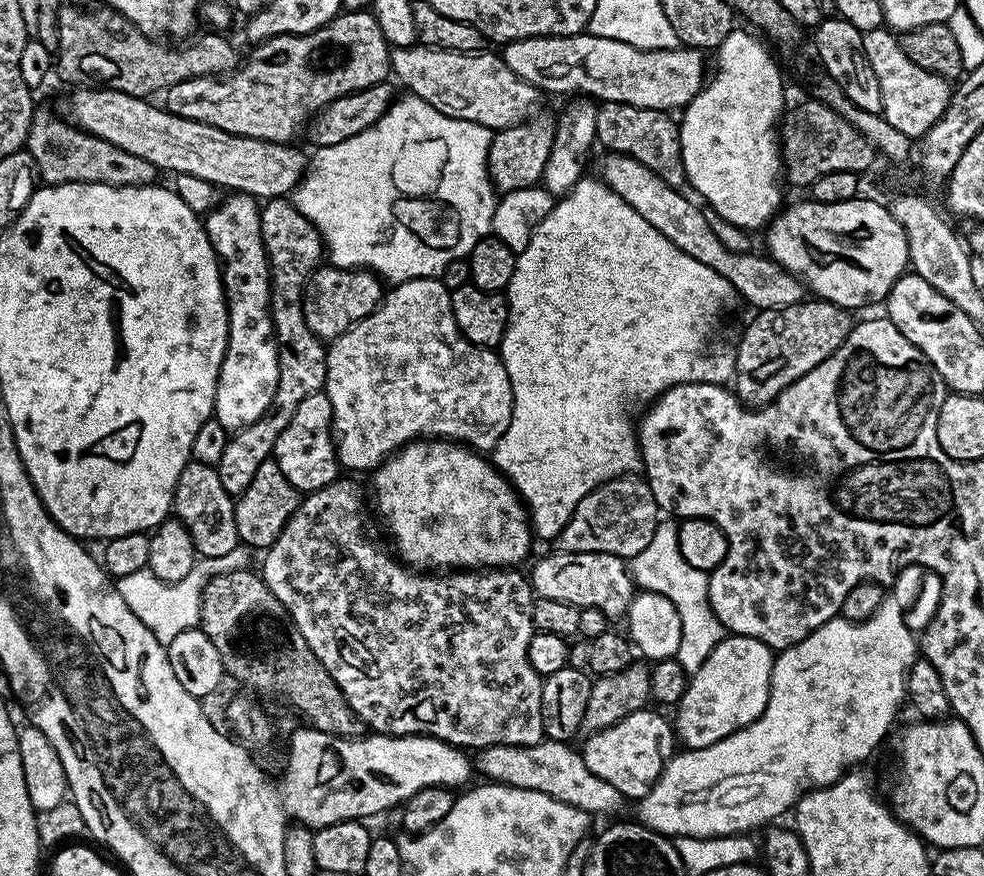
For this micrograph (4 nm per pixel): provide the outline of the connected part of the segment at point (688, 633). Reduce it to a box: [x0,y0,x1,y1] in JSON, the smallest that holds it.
[630,518,726,672]

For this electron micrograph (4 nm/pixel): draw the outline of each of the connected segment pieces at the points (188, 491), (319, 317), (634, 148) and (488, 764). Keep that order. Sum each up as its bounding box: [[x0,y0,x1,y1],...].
[[172,462,240,557],[304,266,381,342],[596,101,686,189],[474,738,626,817]]

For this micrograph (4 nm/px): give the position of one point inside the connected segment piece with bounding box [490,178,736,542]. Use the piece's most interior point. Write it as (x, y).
(604, 312)

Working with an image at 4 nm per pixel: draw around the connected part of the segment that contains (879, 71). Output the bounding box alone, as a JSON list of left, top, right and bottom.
[862,27,953,138]

